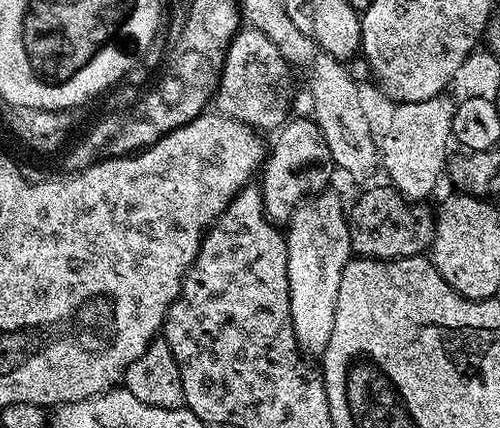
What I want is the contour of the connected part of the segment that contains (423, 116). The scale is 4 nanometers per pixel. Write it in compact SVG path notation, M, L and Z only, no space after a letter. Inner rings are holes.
M444 95L417 103L401 103L393 106L384 140L378 143L378 159L382 171L388 174L387 182L398 194L409 201L424 201L424 198L440 183L449 162L448 143L452 139L452 118L456 103Z

